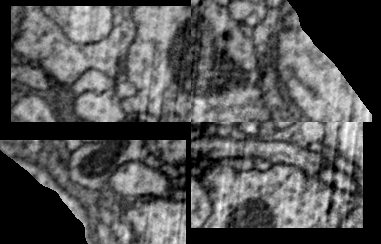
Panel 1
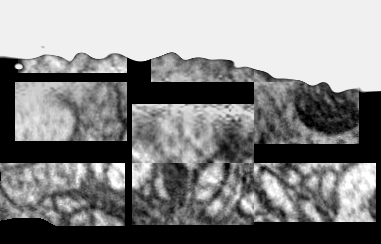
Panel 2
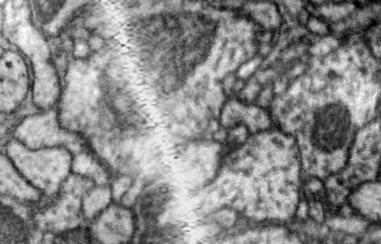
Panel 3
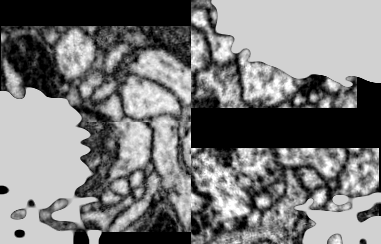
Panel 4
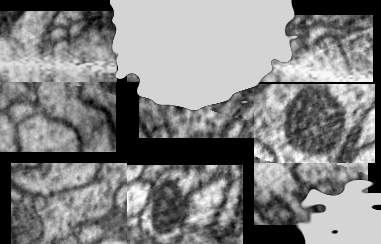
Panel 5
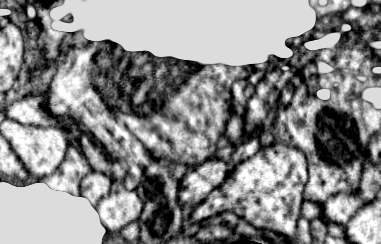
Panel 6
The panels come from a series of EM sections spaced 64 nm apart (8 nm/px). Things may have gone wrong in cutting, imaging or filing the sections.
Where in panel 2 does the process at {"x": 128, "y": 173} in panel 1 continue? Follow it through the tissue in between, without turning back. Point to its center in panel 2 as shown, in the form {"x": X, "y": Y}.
{"x": 211, "y": 176}

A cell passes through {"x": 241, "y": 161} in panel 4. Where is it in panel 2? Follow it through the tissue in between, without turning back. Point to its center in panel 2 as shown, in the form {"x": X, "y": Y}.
{"x": 309, "y": 110}

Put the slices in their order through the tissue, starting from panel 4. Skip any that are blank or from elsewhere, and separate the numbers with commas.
4, 3, 6, 1, 5, 2

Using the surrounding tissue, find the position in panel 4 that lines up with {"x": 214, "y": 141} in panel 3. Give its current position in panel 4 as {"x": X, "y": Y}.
{"x": 325, "y": 85}

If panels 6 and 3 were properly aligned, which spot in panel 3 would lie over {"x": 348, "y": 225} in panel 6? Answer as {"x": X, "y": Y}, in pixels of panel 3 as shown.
{"x": 343, "y": 203}

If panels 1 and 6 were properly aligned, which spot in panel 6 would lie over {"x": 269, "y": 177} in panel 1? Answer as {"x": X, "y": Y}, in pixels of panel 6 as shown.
{"x": 304, "y": 82}

